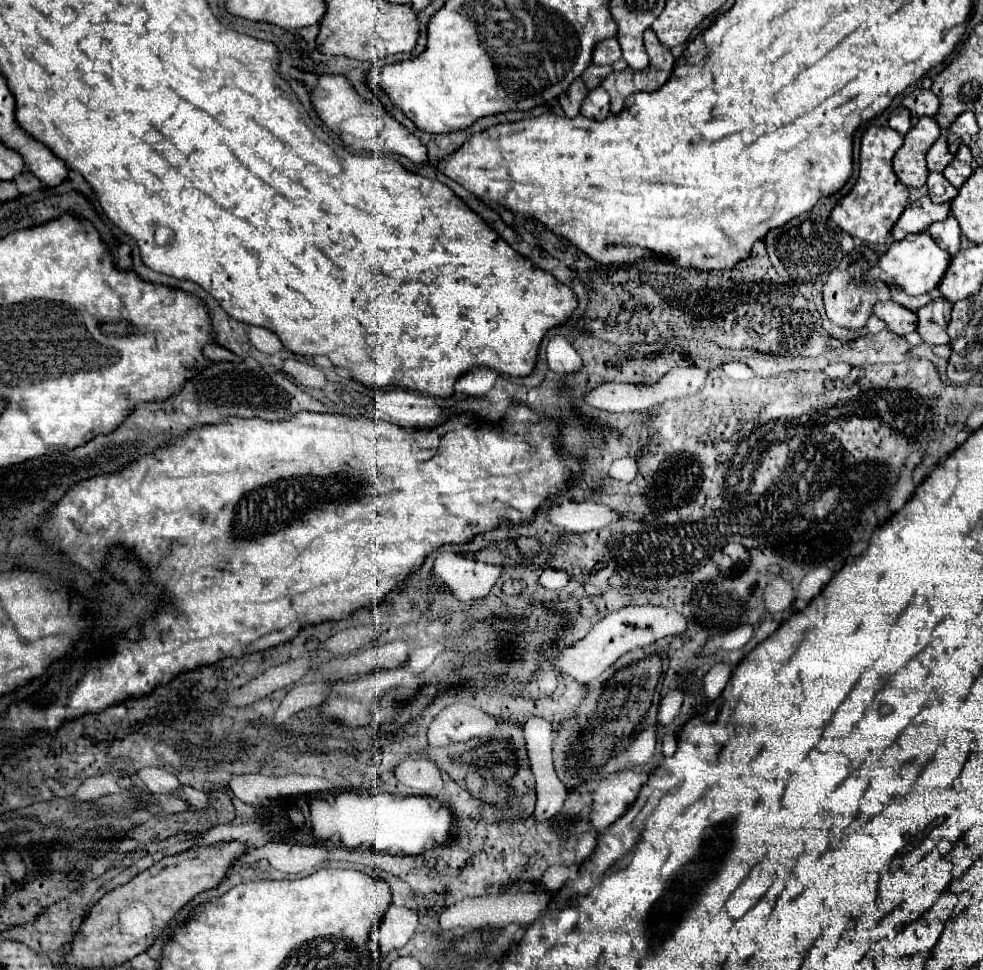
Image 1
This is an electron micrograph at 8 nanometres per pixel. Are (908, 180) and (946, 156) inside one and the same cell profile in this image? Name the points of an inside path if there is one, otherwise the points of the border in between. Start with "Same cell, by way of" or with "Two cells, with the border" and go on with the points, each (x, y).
Two cells, with the border (930, 172), (930, 170), (927, 168), (926, 157), (929, 153), (929, 148), (931, 148), (931, 146), (933, 146), (933, 144), (942, 136), (943, 132)

